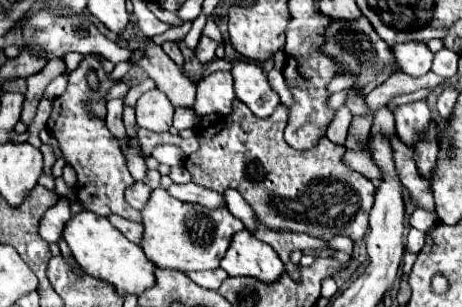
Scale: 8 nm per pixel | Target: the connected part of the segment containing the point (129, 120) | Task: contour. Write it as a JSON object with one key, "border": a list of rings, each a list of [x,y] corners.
{"border":[[[124,106],[122,119],[127,135],[137,139],[137,131],[134,129],[136,124],[135,110],[132,107]]]}

